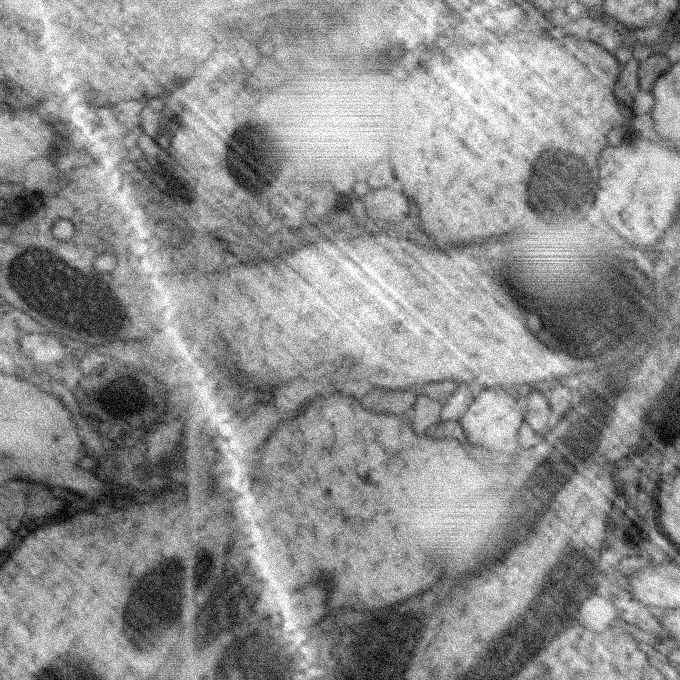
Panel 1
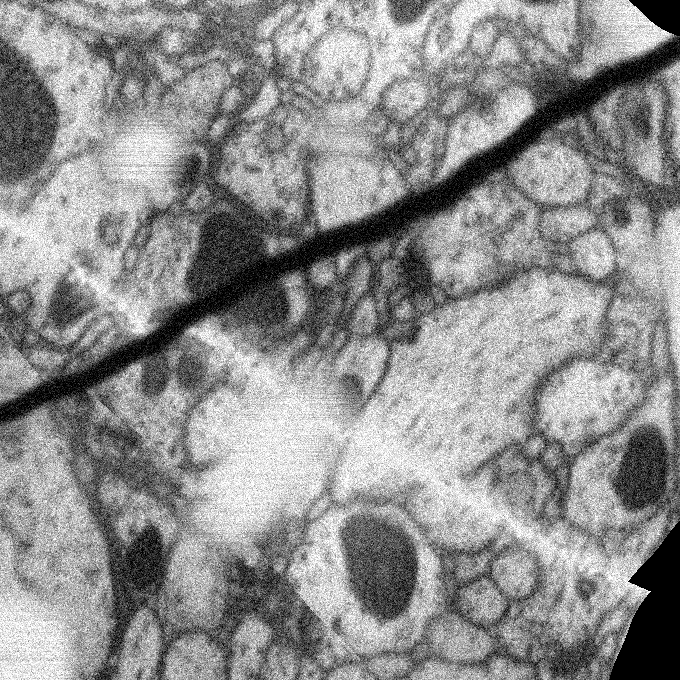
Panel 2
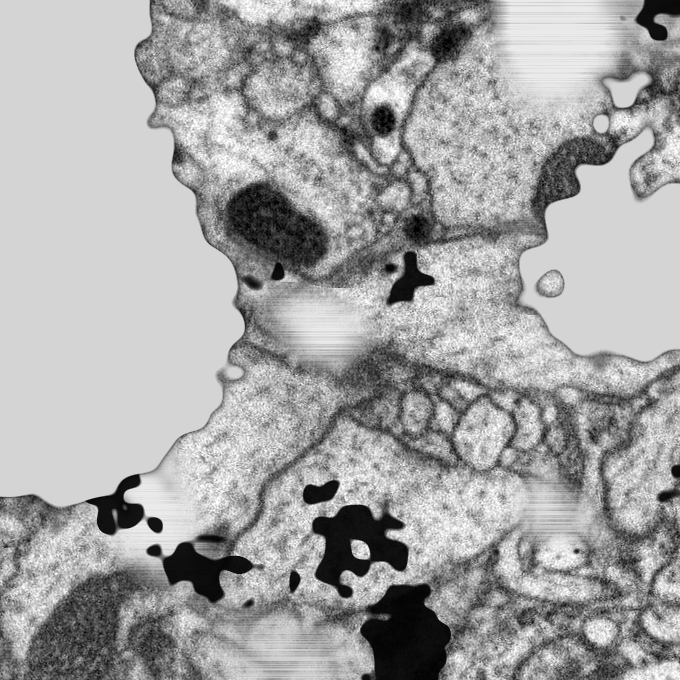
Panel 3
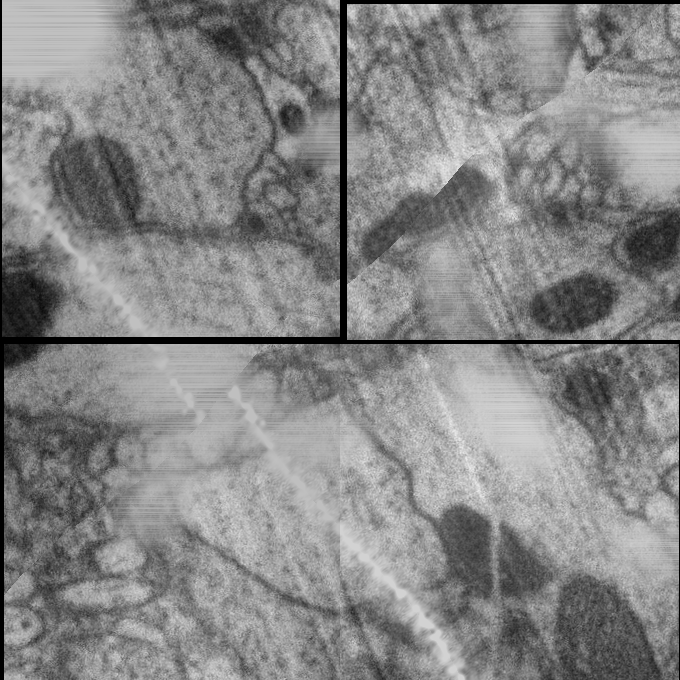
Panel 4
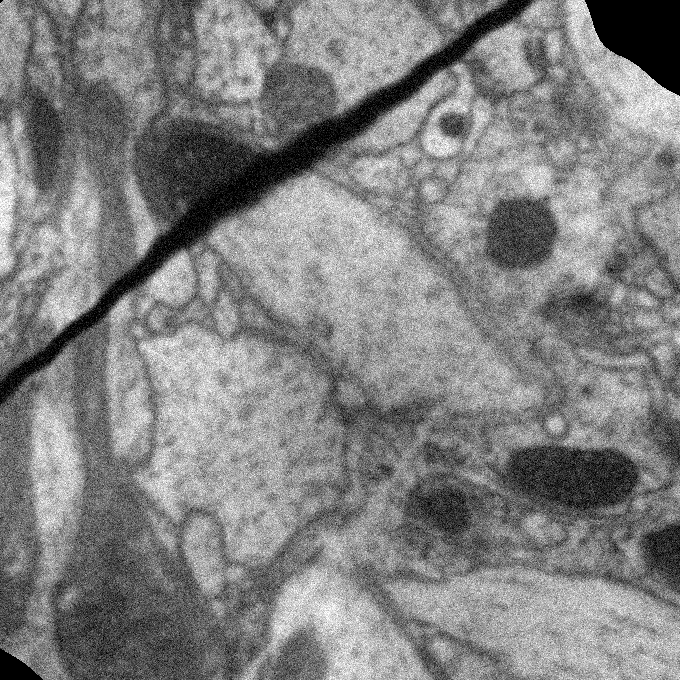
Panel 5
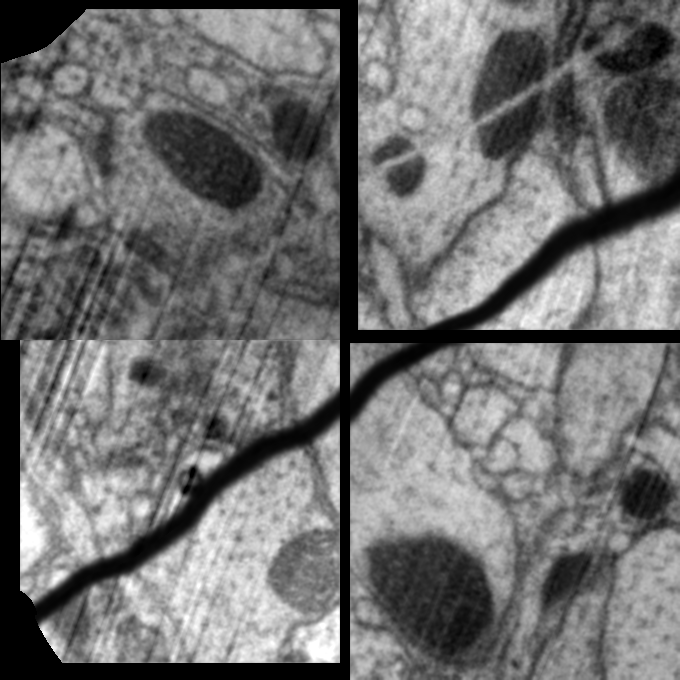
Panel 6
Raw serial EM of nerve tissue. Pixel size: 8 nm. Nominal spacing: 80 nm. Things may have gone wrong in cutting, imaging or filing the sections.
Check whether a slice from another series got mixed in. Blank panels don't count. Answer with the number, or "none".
2

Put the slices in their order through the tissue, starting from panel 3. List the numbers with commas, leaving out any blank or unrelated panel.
3, 4, 6, 1, 5

